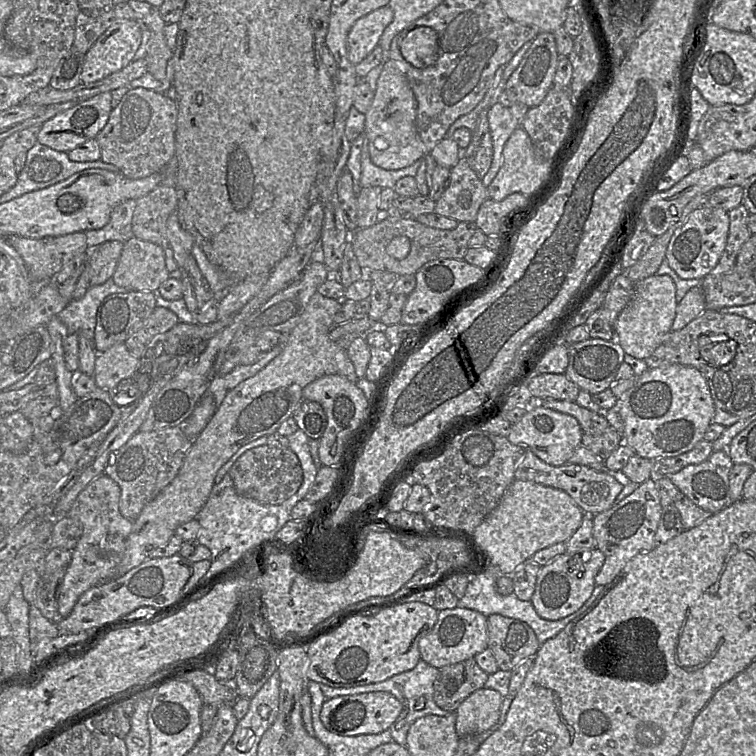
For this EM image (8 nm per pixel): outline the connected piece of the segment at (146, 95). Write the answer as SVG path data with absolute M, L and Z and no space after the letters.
M146 88L129 89L95 137L101 149L101 161L116 166L129 179L161 172L175 158L176 121L175 99Z

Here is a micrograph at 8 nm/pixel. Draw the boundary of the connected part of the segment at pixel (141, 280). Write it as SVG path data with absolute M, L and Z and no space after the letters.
M132 237L123 244L112 279L128 291L153 293L169 276L163 248Z

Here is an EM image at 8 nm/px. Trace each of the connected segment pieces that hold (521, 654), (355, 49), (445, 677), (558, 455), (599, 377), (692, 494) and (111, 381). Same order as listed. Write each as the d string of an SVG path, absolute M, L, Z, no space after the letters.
M500 614L487 617L487 633L487 647L503 671L512 671L526 659L533 658L541 645L526 622Z
M387 5L358 19L347 36L347 52L353 65L362 62L379 45L384 30L393 21L394 12Z
M474 657L444 666L434 681L433 699L441 709L455 713L468 696L484 687L488 676Z
M540 406L528 411L517 423L513 424L507 439L514 445L530 449L549 465L562 466L581 444L582 435L583 431L575 417Z
M615 336L610 341L589 338L581 342L568 344L567 350L568 365L564 374L580 389L589 392L591 395L610 388L619 366L624 362L625 352L615 339Z
M726 450L713 451L704 462L688 465L665 477L697 506L715 514L732 504L729 473L733 465Z
M117 343L102 353L95 361L93 379L98 388L112 390L138 370L140 359L132 355L124 343Z

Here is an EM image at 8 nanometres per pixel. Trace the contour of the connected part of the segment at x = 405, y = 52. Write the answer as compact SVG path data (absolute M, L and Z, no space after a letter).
M430 27L411 30L401 43L401 53L415 68L424 69L434 65L439 56L437 32Z

